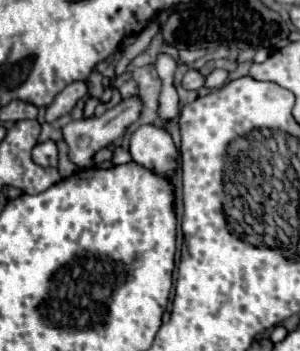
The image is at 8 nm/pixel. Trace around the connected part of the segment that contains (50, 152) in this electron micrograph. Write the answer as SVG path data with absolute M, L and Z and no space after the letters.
M53 140L41 142L33 148L33 162L47 168L47 166L57 166L57 144Z

